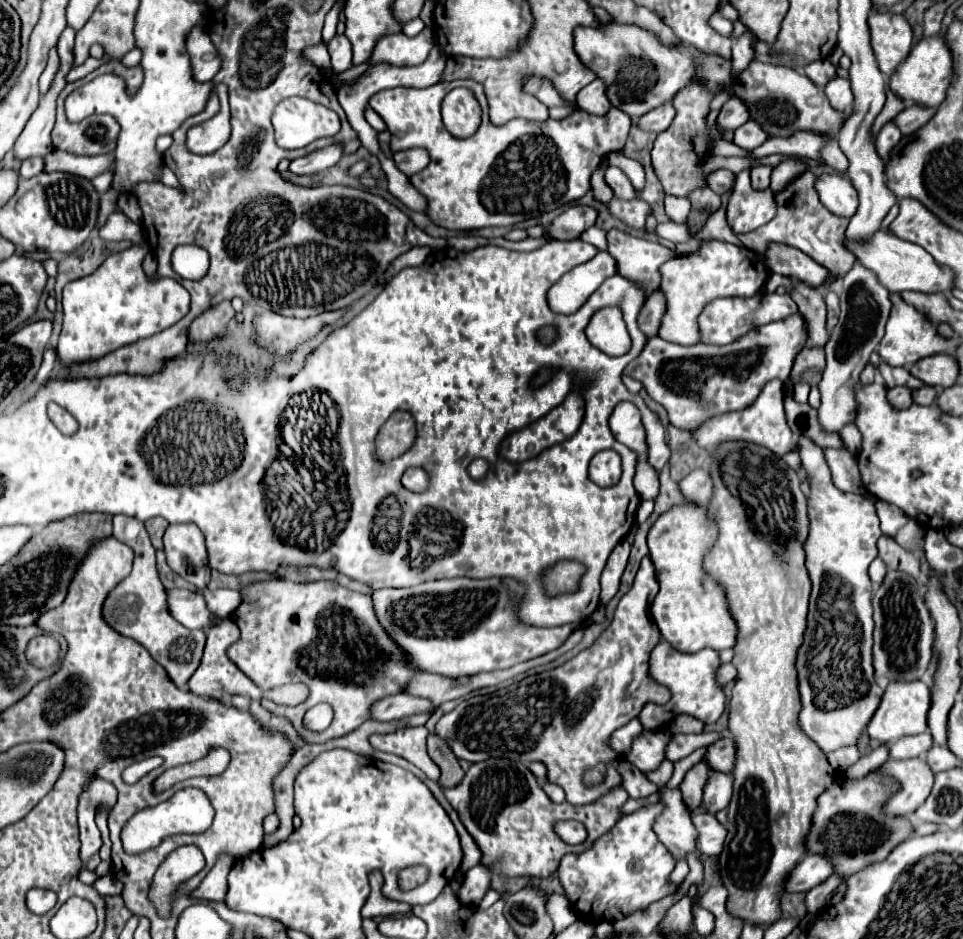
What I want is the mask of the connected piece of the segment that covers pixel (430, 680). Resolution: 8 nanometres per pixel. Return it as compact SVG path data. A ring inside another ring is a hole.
M572 634L566 644L562 644L560 648L556 648L554 652L548 652L536 660L528 660L524 664L516 664L508 670L496 670L496 672L484 672L484 674L476 674L476 676L468 676L468 678L442 678L442 676L436 676L436 674L420 674L416 678L412 678L408 682L408 686L404 686L404 694L412 694L412 696L418 696L418 698L428 698L436 708L440 708L444 702L448 700L456 700L456 698L462 698L474 690L480 690L480 688L486 688L486 686L494 686L494 684L500 684L520 672L526 672L528 668L532 666L540 666L540 664L548 664L552 662L554 658L558 658L560 654L564 654L566 650L570 650L572 646L578 644L578 634Z

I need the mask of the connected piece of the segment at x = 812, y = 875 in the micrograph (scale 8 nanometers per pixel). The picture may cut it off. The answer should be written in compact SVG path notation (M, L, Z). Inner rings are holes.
M808 854L796 864L796 870L784 882L784 892L808 892L832 874L832 864L820 854Z

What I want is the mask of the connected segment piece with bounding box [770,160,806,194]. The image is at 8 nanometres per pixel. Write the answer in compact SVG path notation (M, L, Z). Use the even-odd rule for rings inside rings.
M786 160L782 164L778 164L772 172L772 184L770 184L770 190L776 194L780 190L784 190L784 186L788 182L792 182L794 178L798 178L802 172L806 170L806 164L800 162L800 160Z

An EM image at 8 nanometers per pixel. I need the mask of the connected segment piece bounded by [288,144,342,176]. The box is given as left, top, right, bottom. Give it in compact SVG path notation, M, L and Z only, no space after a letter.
M332 144L328 148L322 148L318 152L312 152L304 158L296 158L290 162L288 170L292 174L306 174L306 176L312 176L312 174L318 174L330 166L334 166L338 160L342 158L342 148L338 144Z

